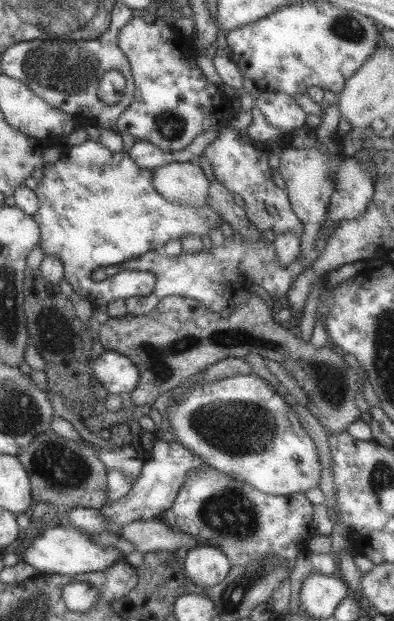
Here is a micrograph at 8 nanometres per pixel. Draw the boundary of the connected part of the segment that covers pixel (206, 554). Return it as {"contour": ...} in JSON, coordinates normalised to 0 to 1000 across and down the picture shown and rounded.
{"contour":[[[513,878],[482,882],[470,900],[470,921],[500,944],[536,944],[558,939],[586,918],[579,894],[561,882]]]}

